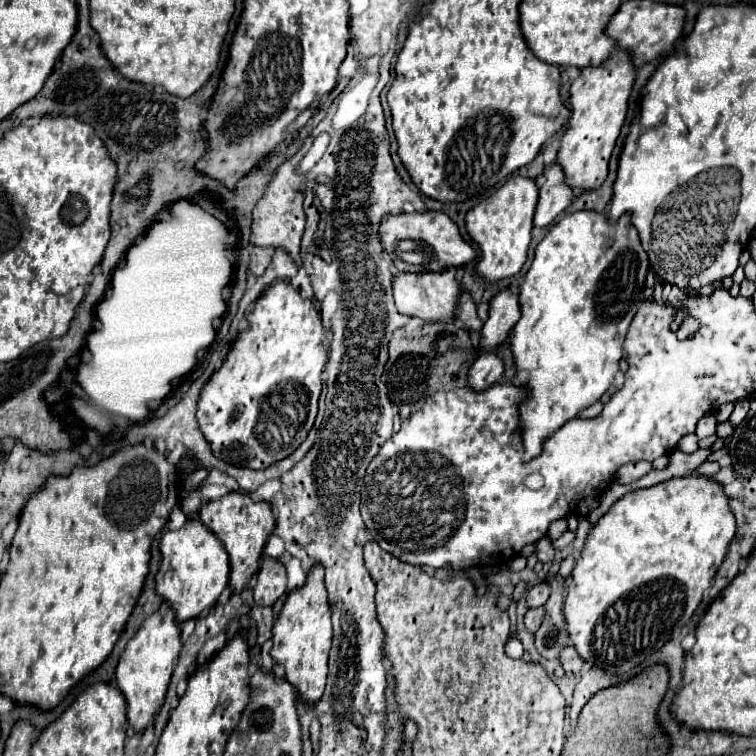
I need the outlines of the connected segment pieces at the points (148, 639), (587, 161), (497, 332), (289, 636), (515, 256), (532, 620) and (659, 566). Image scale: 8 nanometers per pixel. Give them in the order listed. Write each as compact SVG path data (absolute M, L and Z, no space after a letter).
M165 606L157 612L153 612L137 630L137 634L129 640L127 648L123 650L117 670L115 670L115 684L123 692L127 700L127 718L135 732L145 730L153 724L155 714L159 712L165 692L173 674L175 660L179 658L179 652L183 648L179 620L171 606Z
M613 50L603 64L597 68L583 68L581 76L573 80L571 120L557 154L557 162L565 172L565 182L571 188L597 188L607 178L609 156L627 116L627 102L635 84L635 74L637 70L633 70L629 54L625 54L625 50Z
M505 288L493 296L489 304L489 318L481 330L481 346L485 350L497 350L497 346L509 338L509 332L517 324L519 316L519 292Z
M321 564L313 566L301 588L287 594L285 606L273 624L273 650L271 656L277 664L285 666L285 678L299 690L305 702L317 702L325 688L327 654L331 648L331 606L323 584Z
M511 176L499 190L495 190L489 198L485 198L467 212L465 216L467 230L481 248L481 260L477 262L477 272L483 278L497 282L501 278L517 274L523 268L527 260L527 248L531 242L537 198L539 198L539 188L533 178Z
M539 606L539 608L531 608L531 610L525 614L525 626L527 626L527 630L535 632L535 630L541 626L543 616L545 616L543 606Z
M691 474L671 478L625 494L589 532L581 558L571 572L573 584L569 584L563 604L571 644L587 662L607 670L627 672L649 658L673 636L675 630L691 620L703 592L711 586L717 568L727 556L735 530L737 520L729 508L723 484L707 476Z

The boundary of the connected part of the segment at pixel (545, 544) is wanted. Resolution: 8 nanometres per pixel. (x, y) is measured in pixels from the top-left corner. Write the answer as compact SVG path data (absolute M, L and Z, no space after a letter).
M547 536L541 538L541 540L537 542L537 560L539 560L541 564L553 562L553 554L555 554L555 550L553 550L553 546L551 546L551 540L549 540Z

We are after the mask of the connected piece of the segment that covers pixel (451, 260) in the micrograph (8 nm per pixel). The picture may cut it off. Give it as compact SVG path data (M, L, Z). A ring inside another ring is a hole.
M427 210L427 212L411 212L411 214L395 214L395 216L387 216L383 222L381 222L381 244L383 248L391 254L393 258L393 264L397 270L401 272L445 272L447 268L459 268L459 266L465 266L469 262L473 262L477 258L477 252L473 250L473 246L461 236L457 224L443 212L433 212L433 210ZM401 240L421 240L425 242L433 254L435 254L435 260L429 262L429 264L423 264L423 266L411 266L411 264L405 264L401 258L395 256L395 248L397 248L397 242Z

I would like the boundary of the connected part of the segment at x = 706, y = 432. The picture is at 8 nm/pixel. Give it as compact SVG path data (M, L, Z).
M707 414L705 418L701 418L701 422L697 424L697 436L699 438L707 438L707 436L713 436L717 430L717 420L713 414Z

